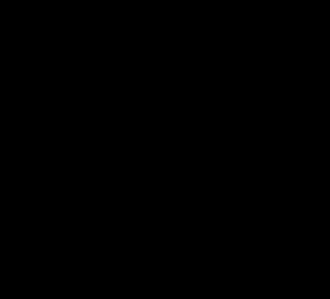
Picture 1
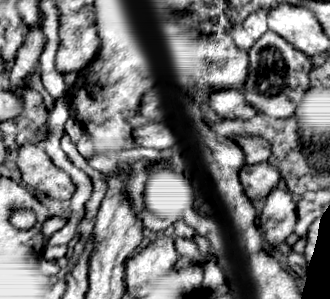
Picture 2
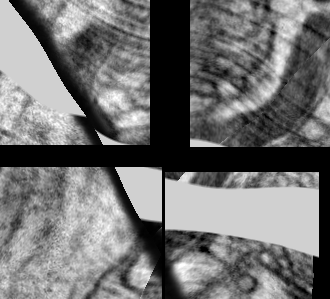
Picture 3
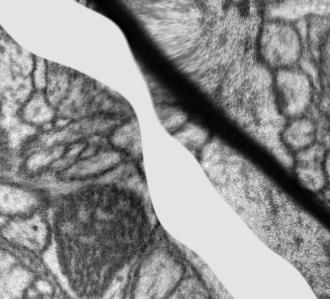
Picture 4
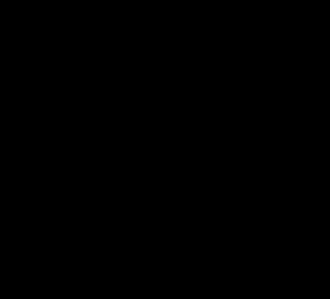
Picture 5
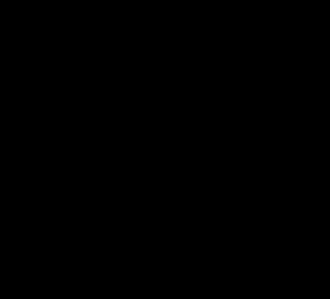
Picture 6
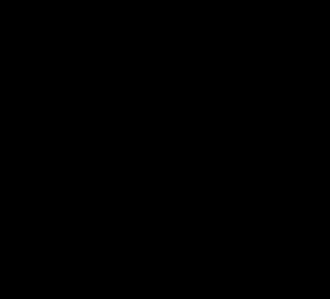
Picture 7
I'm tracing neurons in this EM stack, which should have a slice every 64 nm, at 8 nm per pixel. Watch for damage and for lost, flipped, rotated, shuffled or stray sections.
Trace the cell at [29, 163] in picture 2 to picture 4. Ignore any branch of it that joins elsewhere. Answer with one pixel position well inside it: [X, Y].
[27, 233]

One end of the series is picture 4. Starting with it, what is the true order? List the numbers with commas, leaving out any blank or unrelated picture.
4, 3, 2

